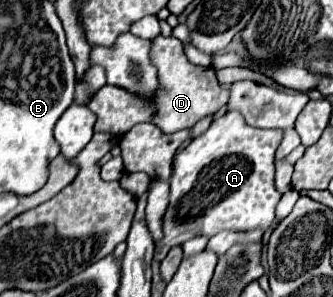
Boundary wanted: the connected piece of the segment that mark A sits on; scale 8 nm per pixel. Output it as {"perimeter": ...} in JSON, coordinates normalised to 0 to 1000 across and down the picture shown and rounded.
{"perimeter":[[[682,370],[670,391],[646,397],[634,424],[532,525],[526,579],[514,599],[514,660],[508,700],[489,734],[495,801],[465,828],[465,875],[489,875],[495,855],[580,795],[616,788],[646,795],[664,774],[754,774],[784,761],[802,774],[826,741],[826,694],[844,673],[844,653],[826,640],[826,505],[850,465],[844,438],[778,438],[748,424],[730,404],[730,384],[712,370]]]}

